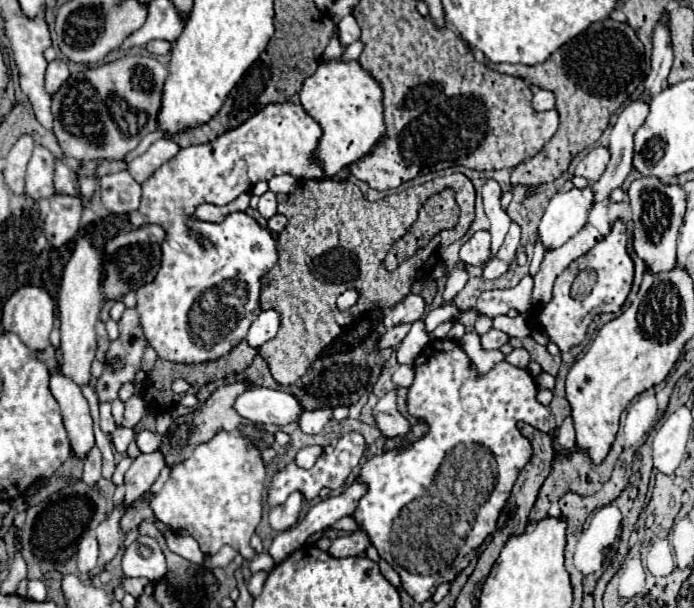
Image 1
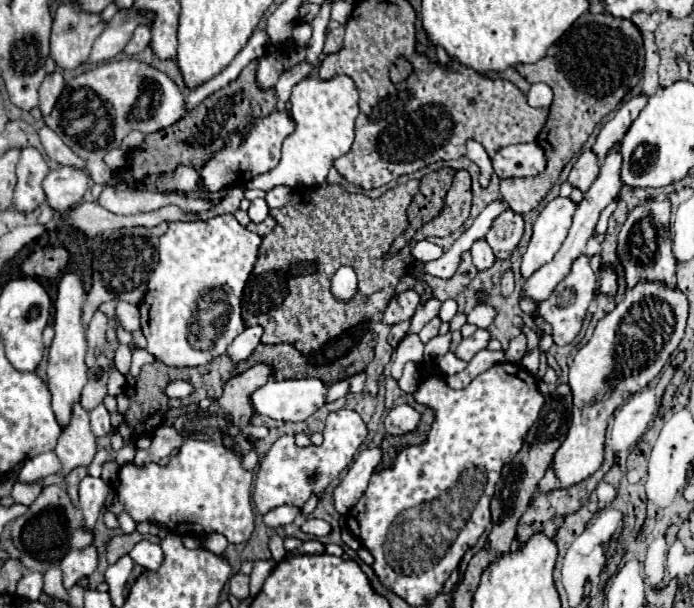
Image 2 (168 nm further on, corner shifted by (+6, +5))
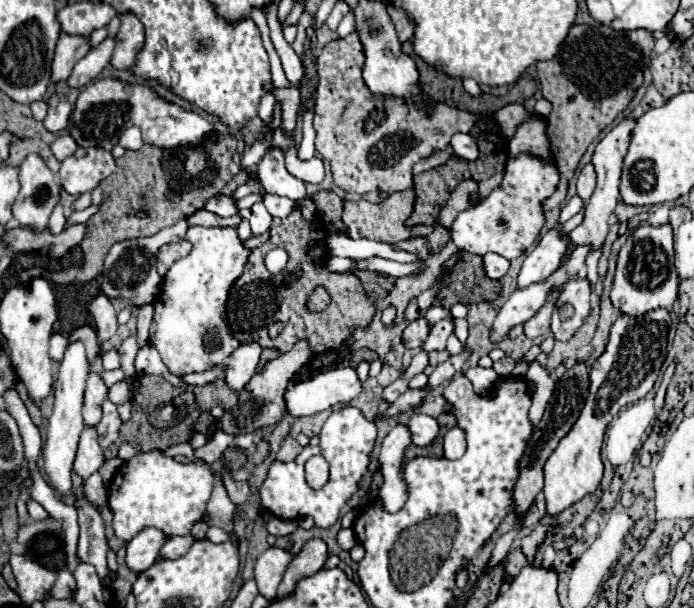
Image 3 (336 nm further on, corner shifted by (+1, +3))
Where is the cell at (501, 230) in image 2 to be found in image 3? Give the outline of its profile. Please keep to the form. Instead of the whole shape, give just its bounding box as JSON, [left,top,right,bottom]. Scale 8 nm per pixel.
[449,156,559,260]

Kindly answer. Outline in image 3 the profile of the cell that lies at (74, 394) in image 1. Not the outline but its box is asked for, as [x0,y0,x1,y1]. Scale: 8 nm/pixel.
[75,428,105,480]

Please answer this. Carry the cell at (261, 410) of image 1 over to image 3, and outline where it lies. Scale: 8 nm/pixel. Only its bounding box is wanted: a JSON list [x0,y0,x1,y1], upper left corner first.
[287,368,363,416]

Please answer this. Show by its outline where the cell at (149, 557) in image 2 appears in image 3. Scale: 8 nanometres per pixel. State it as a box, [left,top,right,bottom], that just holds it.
[161,534,195,558]

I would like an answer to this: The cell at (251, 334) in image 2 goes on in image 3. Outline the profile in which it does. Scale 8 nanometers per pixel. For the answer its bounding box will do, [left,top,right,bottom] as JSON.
[225,344,261,392]

